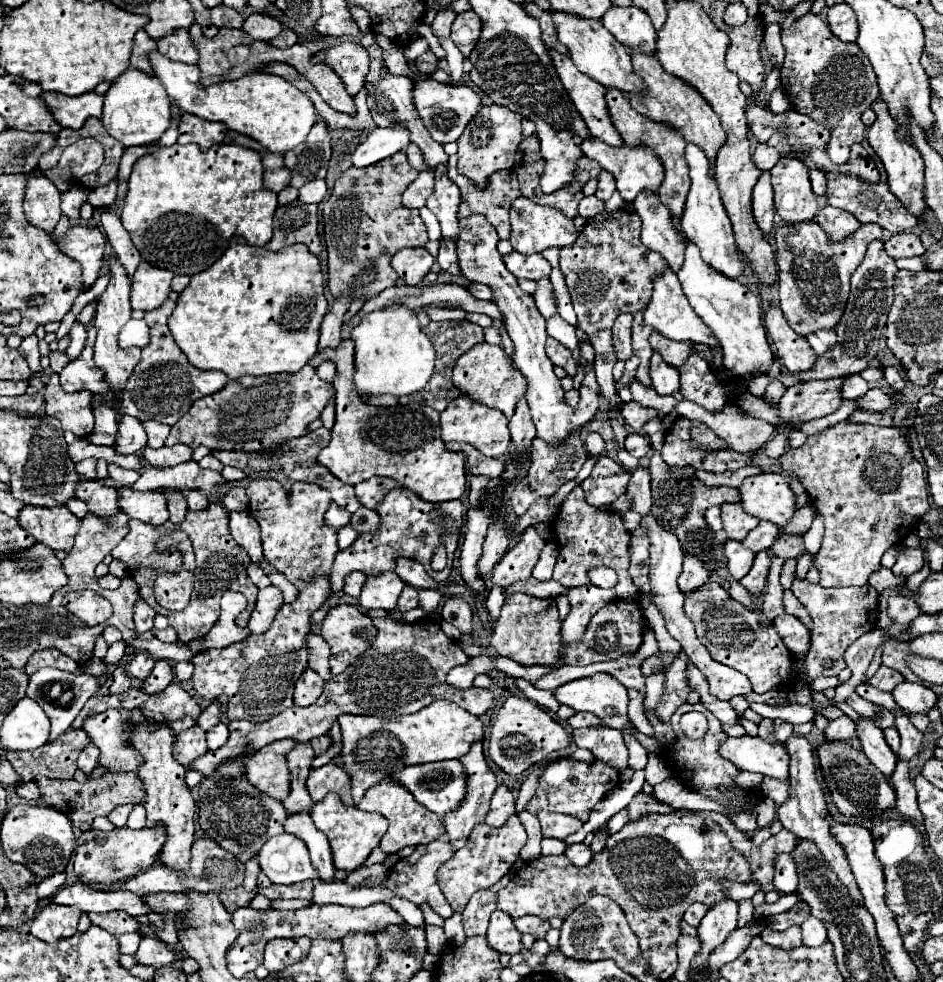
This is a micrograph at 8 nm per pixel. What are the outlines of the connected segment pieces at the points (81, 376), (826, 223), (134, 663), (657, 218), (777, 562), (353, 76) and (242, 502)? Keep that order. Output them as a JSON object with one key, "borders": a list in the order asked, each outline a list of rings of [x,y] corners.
{"borders":[[[[90,326],[88,330],[88,344],[80,356],[80,360],[70,362],[62,374],[60,374],[60,384],[66,392],[80,392],[88,390],[92,394],[102,394],[108,400],[110,386],[104,380],[104,372],[94,364],[94,340],[96,340],[96,328]]],[[[826,206],[818,212],[816,222],[830,234],[832,240],[842,240],[846,236],[850,236],[852,232],[856,232],[856,228],[860,226],[860,222],[856,220],[856,216],[852,216],[850,212],[838,210],[834,206]]],[[[136,652],[134,658],[132,658],[124,668],[126,668],[126,672],[130,672],[130,676],[140,678],[140,680],[146,680],[146,678],[150,676],[152,668],[154,668],[154,662],[156,662],[156,660],[154,660],[150,654],[146,654],[146,652]]],[[[638,196],[634,202],[636,212],[642,218],[642,242],[650,250],[660,252],[672,272],[678,272],[684,264],[686,240],[672,224],[668,208],[660,204],[658,196]]],[[[772,556],[772,566],[770,566],[770,574],[768,574],[768,586],[766,586],[766,594],[764,594],[764,602],[760,612],[764,612],[768,618],[778,616],[780,612],[784,612],[782,606],[782,586],[780,586],[780,568],[786,560],[780,556]]],[[[342,42],[328,50],[320,50],[312,56],[312,62],[328,64],[342,80],[346,92],[356,96],[364,86],[364,76],[368,74],[368,52],[354,42]]],[[[232,486],[226,496],[220,498],[228,512],[246,512],[248,510],[248,496],[242,486]]]]}

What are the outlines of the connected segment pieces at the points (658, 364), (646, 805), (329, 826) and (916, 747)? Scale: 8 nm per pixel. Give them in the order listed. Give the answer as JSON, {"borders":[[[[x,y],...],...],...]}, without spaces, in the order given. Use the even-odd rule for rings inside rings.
{"borders":[[[[654,352],[652,360],[650,360],[650,376],[652,376],[652,388],[660,394],[672,394],[674,390],[680,388],[680,376],[678,376],[678,368],[672,368],[670,364],[664,362],[664,358]]],[[[644,792],[636,794],[632,798],[632,802],[628,804],[628,814],[630,814],[630,820],[638,820],[642,814],[648,814],[648,812],[658,812],[658,814],[668,814],[674,811],[671,806],[664,804],[664,802],[658,802],[654,796],[646,796]]],[[[328,794],[326,800],[322,800],[320,804],[314,804],[310,810],[310,816],[316,828],[322,830],[330,840],[334,866],[346,872],[354,872],[366,862],[368,854],[378,846],[378,842],[382,840],[388,828],[388,820],[384,820],[384,816],[374,814],[374,812],[360,812],[356,806],[344,806],[340,798],[332,794]]],[[[896,708],[896,710],[892,710],[892,712],[894,712],[894,720],[896,720],[894,726],[898,728],[900,738],[902,738],[902,746],[900,746],[898,756],[910,760],[912,756],[916,756],[916,754],[920,752],[920,746],[922,746],[922,732],[912,726],[912,722],[910,722],[910,718],[908,718],[908,714],[906,714],[904,710]]]]}

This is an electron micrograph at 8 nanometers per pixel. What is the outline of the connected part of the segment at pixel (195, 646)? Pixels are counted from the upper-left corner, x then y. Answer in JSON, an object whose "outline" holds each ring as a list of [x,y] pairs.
{"outline":[[[224,604],[222,606],[222,614],[220,614],[220,620],[214,624],[214,628],[210,630],[208,636],[204,638],[196,638],[188,644],[188,648],[192,652],[202,652],[202,650],[210,650],[210,648],[224,648],[224,646],[230,646],[234,642],[242,642],[246,640],[251,634],[248,628],[238,628],[234,624],[234,616],[232,616],[232,604]]]}

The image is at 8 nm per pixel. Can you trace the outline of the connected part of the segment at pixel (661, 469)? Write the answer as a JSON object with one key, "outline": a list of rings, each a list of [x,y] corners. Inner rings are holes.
{"outline":[[[654,452],[650,462],[650,474],[652,474],[652,516],[658,520],[658,524],[672,532],[686,554],[698,556],[710,572],[714,572],[718,566],[726,568],[726,556],[724,556],[724,542],[716,542],[716,534],[708,528],[704,520],[704,512],[714,504],[734,504],[740,502],[740,492],[736,488],[708,488],[694,476],[694,468],[668,468],[664,464],[660,452]]]}

